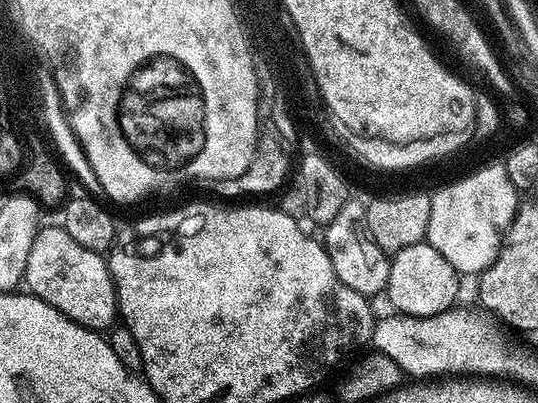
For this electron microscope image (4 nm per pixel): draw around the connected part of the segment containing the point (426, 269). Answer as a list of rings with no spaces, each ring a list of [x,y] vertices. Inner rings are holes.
[[[428,240],[416,242],[407,248],[396,251],[389,263],[389,284],[387,295],[394,311],[398,314],[409,314],[415,318],[427,318],[453,310],[453,301],[457,298],[457,281],[459,275],[455,267],[447,264],[443,256]]]

